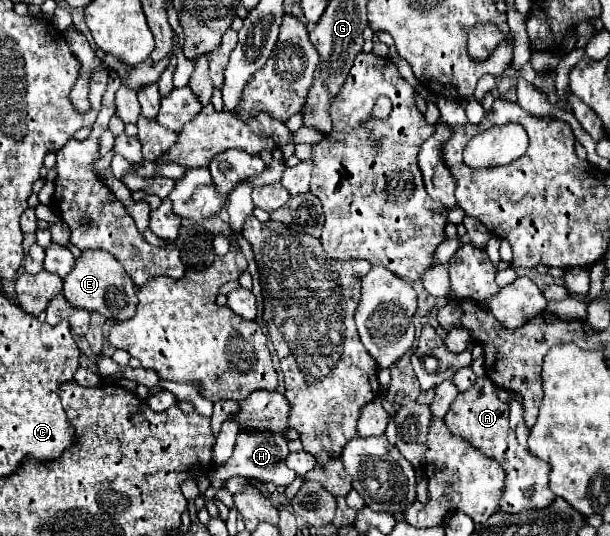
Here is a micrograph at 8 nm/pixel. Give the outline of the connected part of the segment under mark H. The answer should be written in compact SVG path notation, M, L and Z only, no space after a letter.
M241 431L237 433L237 445L233 455L229 457L229 461L225 465L219 465L213 475L211 475L211 487L205 493L204 507L207 501L213 499L217 493L217 487L225 481L231 479L233 475L241 475L241 477L251 477L251 479L259 479L263 483L273 483L277 487L287 487L289 483L293 483L293 479L297 477L295 471L291 471L285 465L285 457L287 457L289 449L287 449L287 437L285 433L257 433L257 431Z

